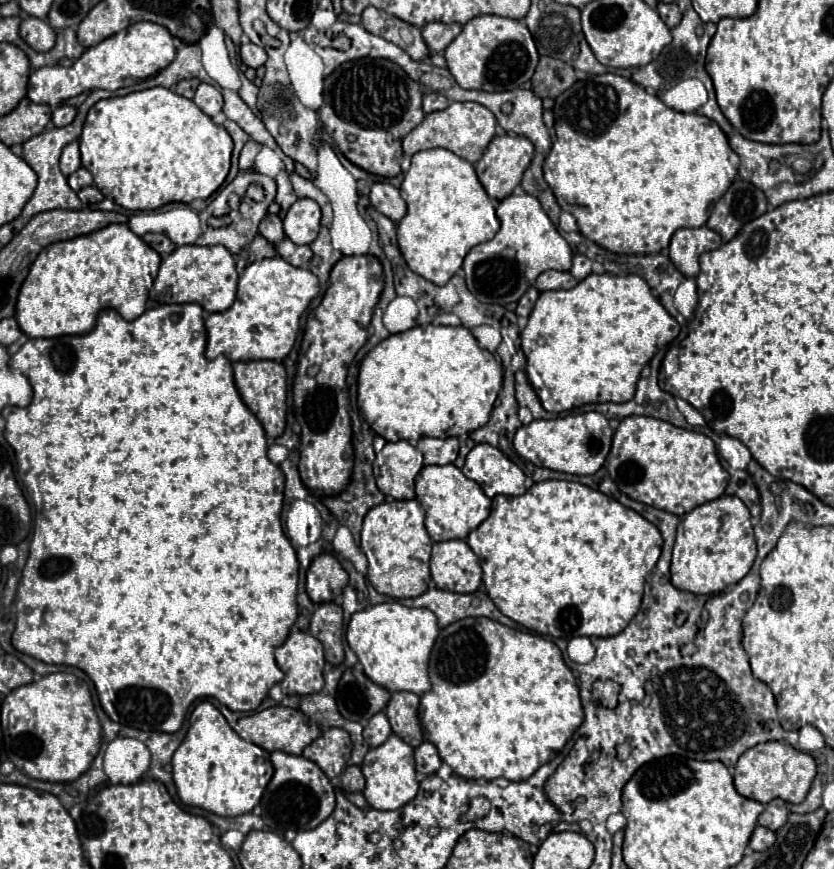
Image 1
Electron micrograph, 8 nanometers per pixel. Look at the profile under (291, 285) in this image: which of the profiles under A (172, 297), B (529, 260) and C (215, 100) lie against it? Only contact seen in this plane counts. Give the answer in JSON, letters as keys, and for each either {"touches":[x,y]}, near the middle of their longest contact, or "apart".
{"A":{"touches":[234,300]},"B":"apart","C":"apart"}

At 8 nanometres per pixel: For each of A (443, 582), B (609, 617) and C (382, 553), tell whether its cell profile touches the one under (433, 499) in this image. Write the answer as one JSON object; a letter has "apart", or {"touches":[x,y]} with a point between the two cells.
{"A":{"touches":[450,539]},"B":{"touches":[481,521]},"C":{"touches":[424,519]}}

